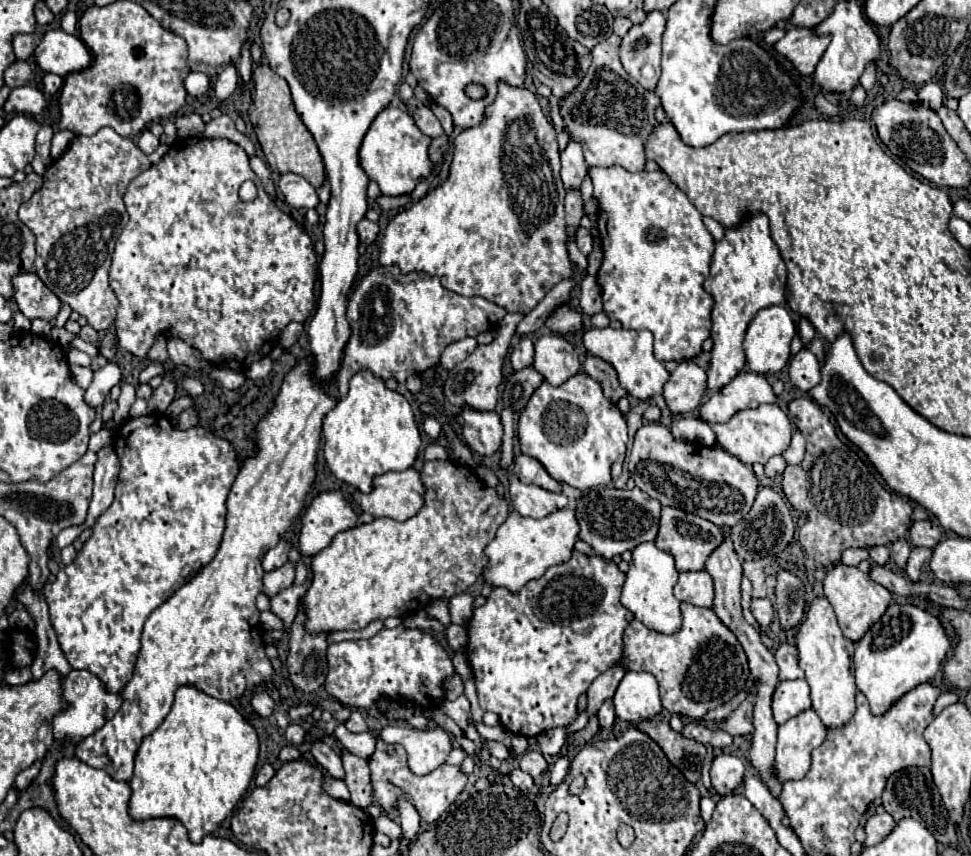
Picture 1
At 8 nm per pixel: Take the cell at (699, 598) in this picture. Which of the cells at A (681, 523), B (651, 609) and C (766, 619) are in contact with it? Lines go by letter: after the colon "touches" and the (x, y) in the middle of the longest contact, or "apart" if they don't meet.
A: touches (692, 570)
B: touches (673, 589)
C: apart

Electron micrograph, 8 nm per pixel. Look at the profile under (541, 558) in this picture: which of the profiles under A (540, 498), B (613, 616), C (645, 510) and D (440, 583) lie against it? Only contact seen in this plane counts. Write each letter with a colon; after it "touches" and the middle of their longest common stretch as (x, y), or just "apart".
A: touches (537, 517)
B: touches (535, 578)
C: touches (578, 523)
D: touches (491, 541)

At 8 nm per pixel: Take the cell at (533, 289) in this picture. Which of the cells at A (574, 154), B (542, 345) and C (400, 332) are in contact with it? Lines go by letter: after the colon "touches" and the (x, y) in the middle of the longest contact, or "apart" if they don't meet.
A: touches (560, 173)
B: apart
C: touches (443, 285)

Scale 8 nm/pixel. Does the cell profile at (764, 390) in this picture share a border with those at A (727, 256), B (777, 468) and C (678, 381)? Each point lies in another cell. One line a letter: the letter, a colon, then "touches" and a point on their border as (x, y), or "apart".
A: touches (729, 382)
B: apart
C: touches (701, 402)

